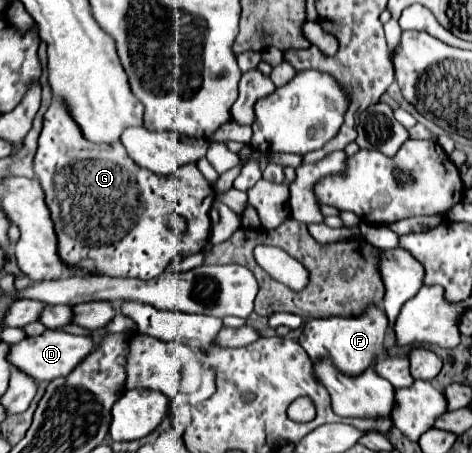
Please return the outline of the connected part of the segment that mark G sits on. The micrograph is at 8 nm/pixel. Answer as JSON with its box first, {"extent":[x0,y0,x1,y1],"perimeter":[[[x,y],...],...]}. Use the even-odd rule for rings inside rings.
{"extent":[34,100,216,280],"perimeter":[[[52,100],[52,106],[44,114],[44,128],[40,132],[38,152],[34,158],[34,172],[46,194],[46,206],[50,210],[58,238],[58,256],[64,264],[74,266],[84,274],[150,280],[160,276],[174,258],[196,254],[208,242],[208,212],[212,208],[216,192],[212,192],[210,184],[196,164],[182,166],[176,174],[164,178],[158,174],[148,174],[148,170],[140,170],[140,166],[128,158],[120,142],[88,142],[80,134],[76,122],[72,122],[68,116],[68,110],[64,110],[64,106],[56,100]],[[174,212],[188,220],[188,230],[184,234],[174,234],[168,230],[168,218]]]}

